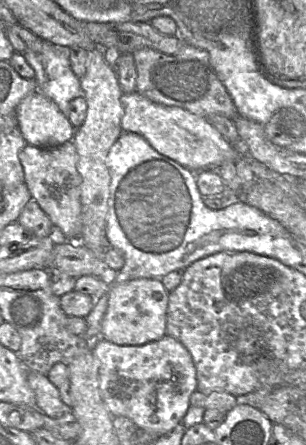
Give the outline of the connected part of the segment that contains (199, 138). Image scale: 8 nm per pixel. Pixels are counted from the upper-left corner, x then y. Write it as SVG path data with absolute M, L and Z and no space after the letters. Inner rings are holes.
M137 91L129 94L123 93L121 102L124 109L121 119L122 133L136 133L141 135L157 152L178 162L194 173L202 170L217 170L224 162L235 159L239 155L247 154L242 140L239 140L236 144L231 144L209 123L208 119L191 113L188 110L155 103Z

